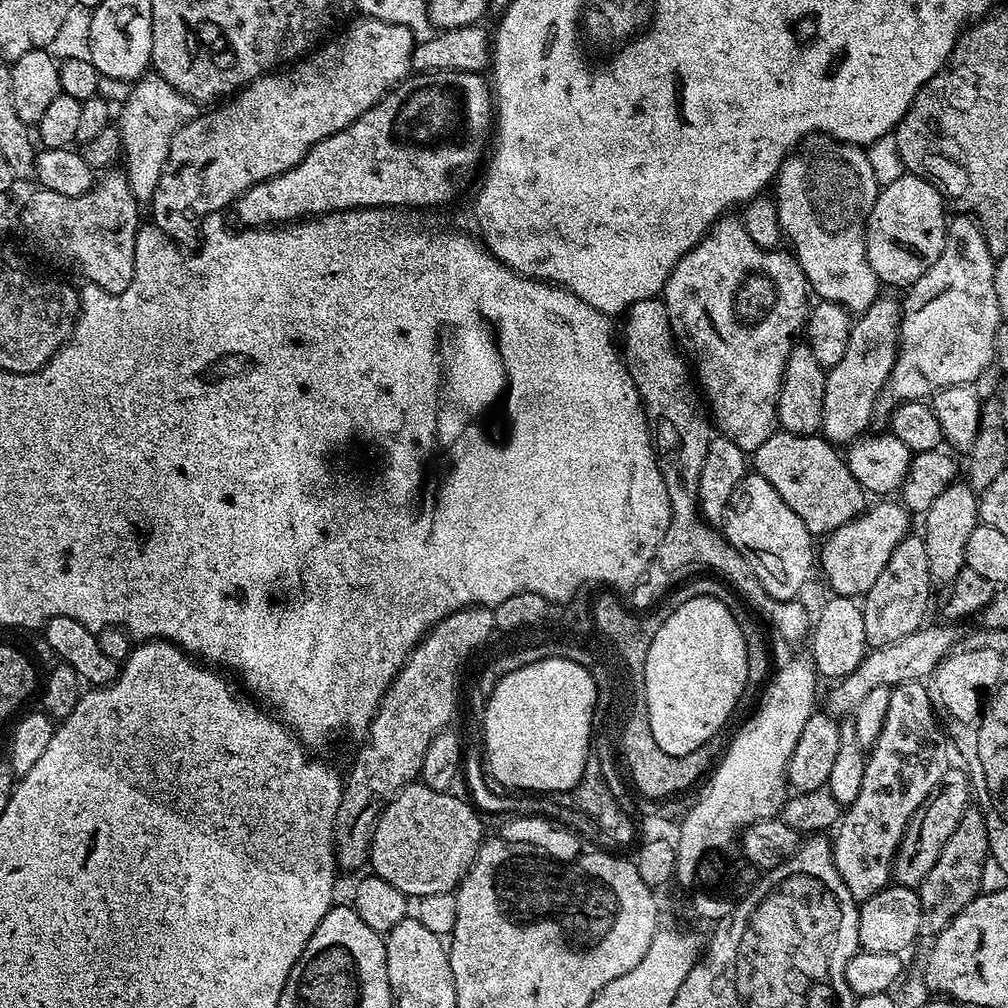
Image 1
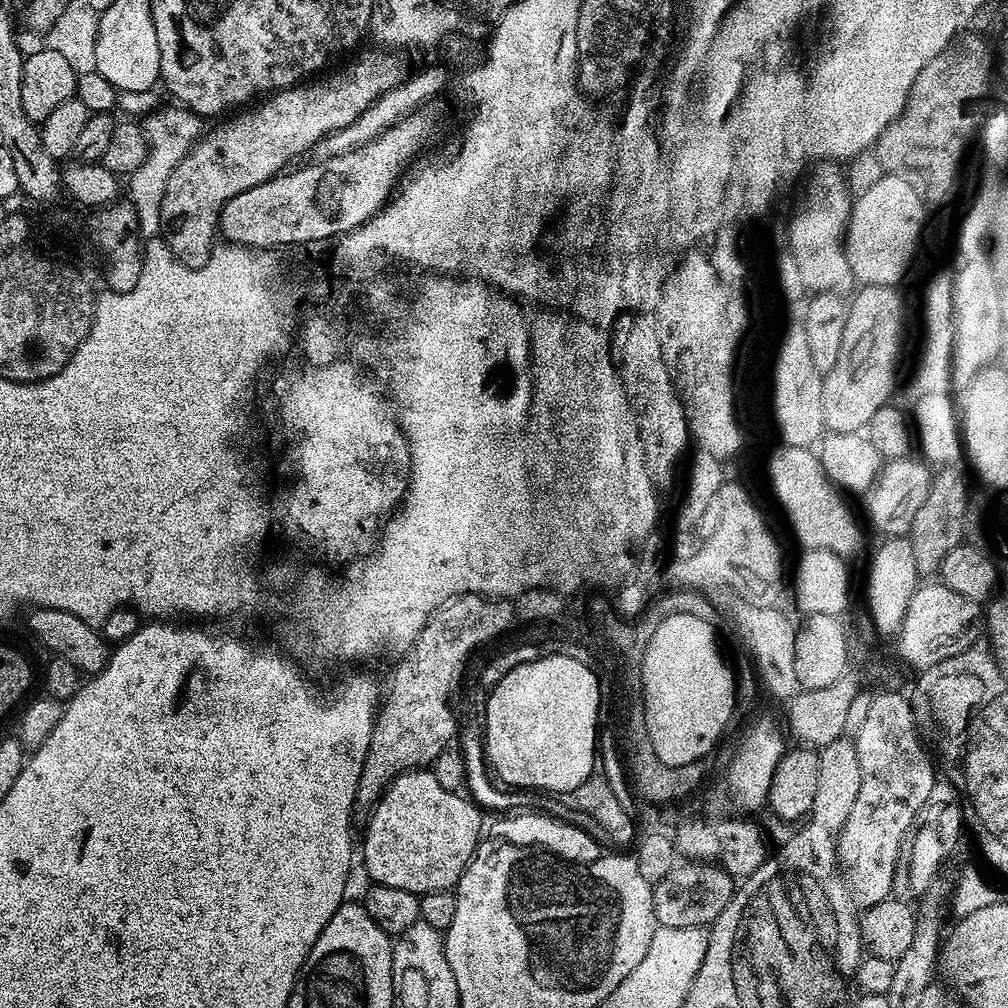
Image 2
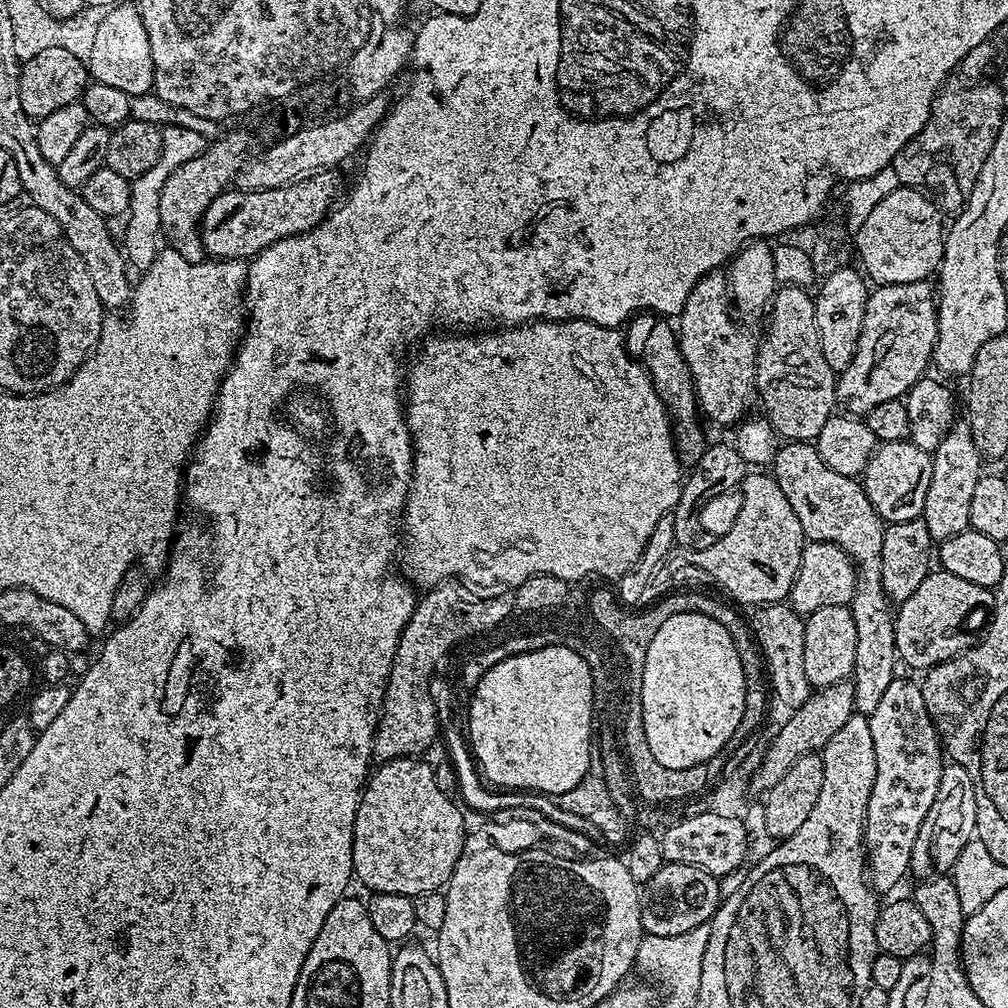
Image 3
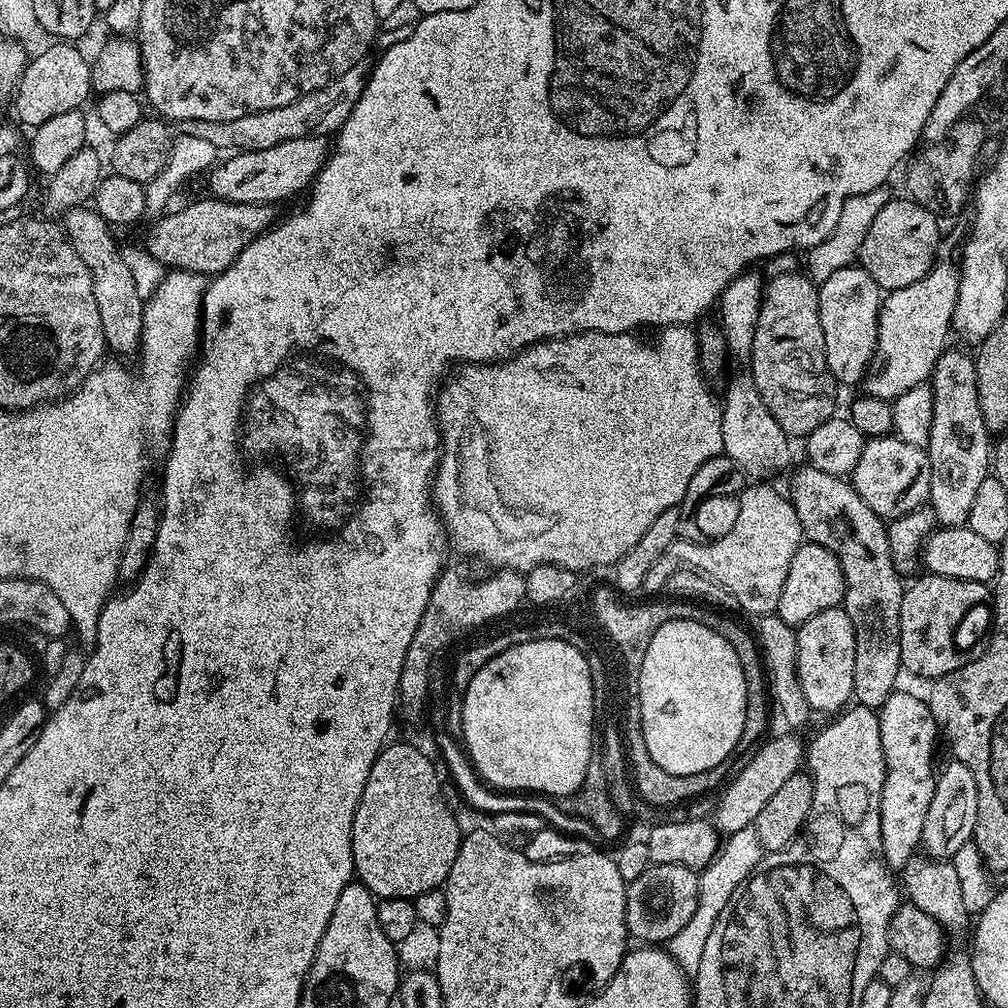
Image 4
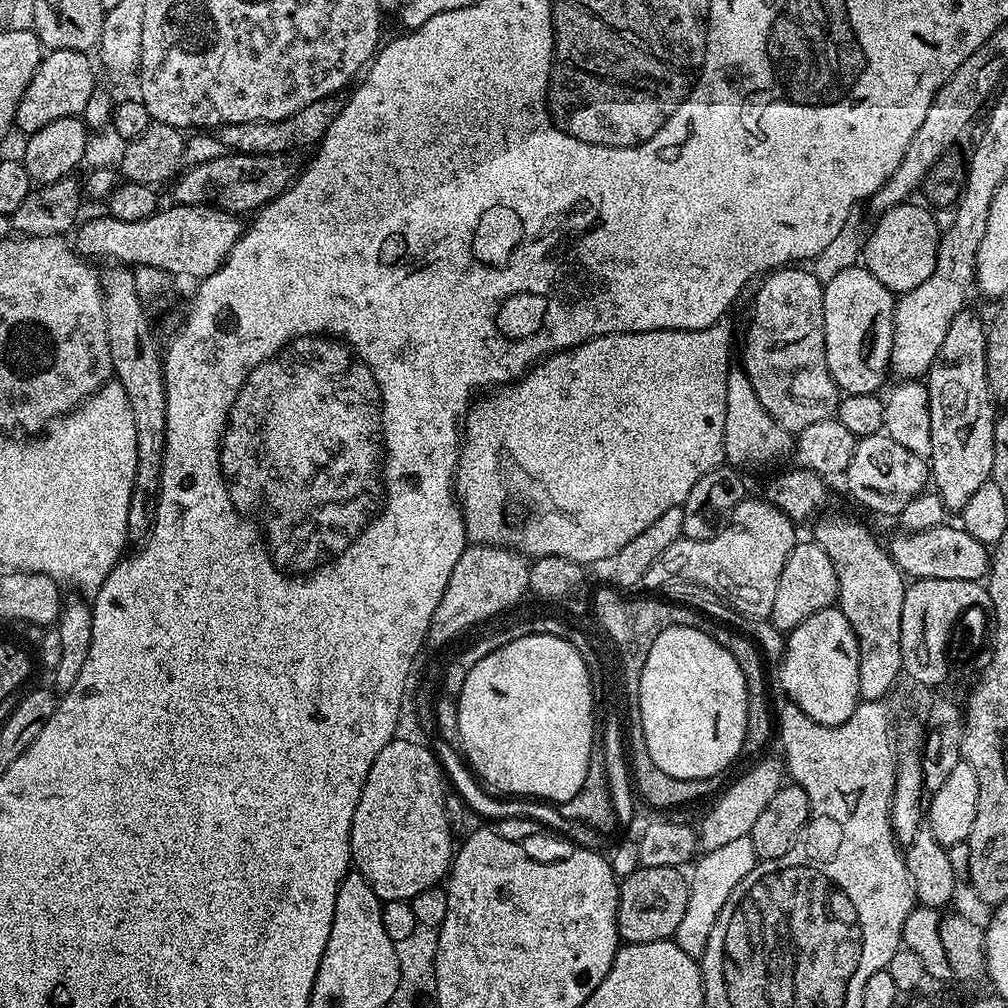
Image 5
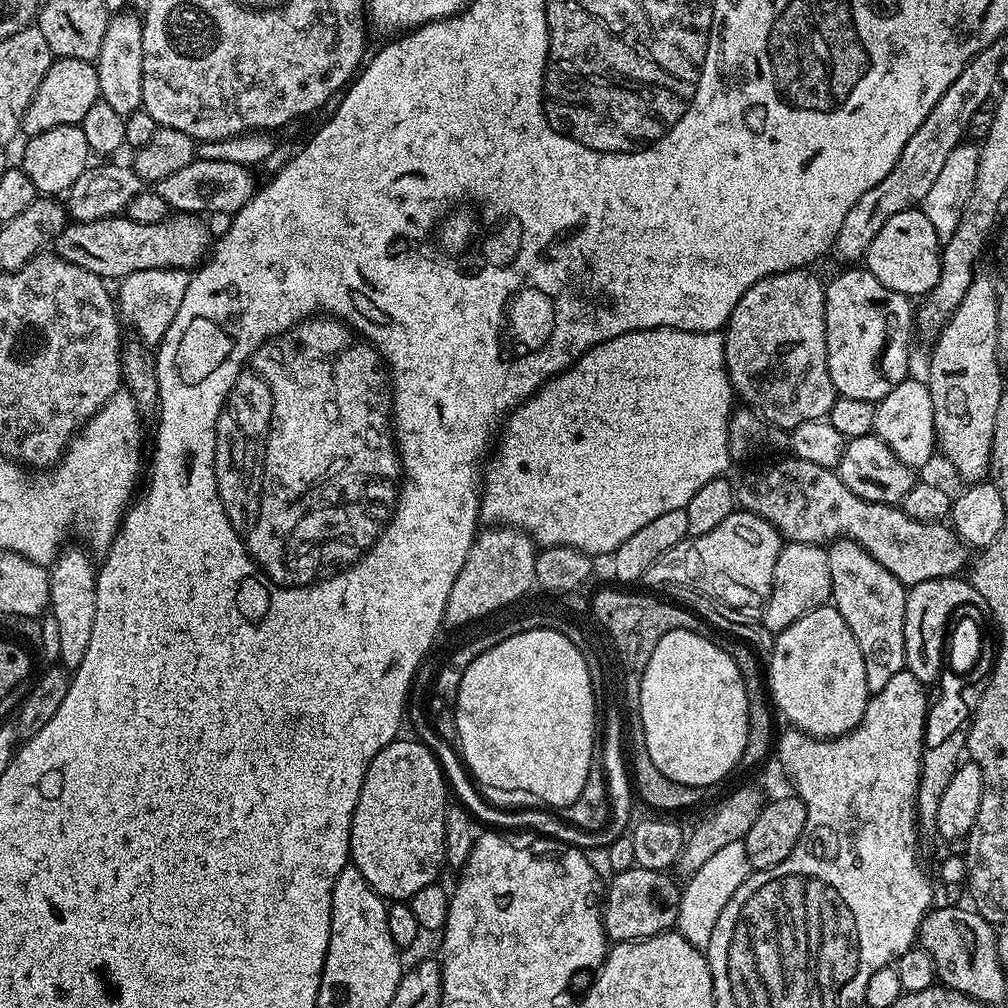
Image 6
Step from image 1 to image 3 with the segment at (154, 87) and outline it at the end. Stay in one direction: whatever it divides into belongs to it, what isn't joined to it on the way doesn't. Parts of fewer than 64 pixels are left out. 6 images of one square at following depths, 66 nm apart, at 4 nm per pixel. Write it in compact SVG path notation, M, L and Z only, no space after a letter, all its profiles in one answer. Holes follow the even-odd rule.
M167 125L161 131L161 136L160 160L154 162L154 166L150 166L150 170L146 170L146 174L142 174L136 180L131 181L130 206L126 213L128 225L124 228L124 240L122 236L122 251L125 261L137 270L149 268L156 257L156 253L162 248L162 243L160 244L160 232L162 233L160 202L162 186L166 186L166 178L170 178L170 174L174 174L174 170L178 170L178 166L198 158L198 154L202 154L206 147L206 140L202 134L198 134L195 130L181 128L178 125Z

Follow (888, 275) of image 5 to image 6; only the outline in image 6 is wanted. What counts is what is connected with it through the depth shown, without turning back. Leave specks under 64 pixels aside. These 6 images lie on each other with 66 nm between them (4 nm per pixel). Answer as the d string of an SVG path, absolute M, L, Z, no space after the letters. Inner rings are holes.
M919 207L902 210L902 214L894 214L874 242L870 242L866 257L866 270L882 282L890 290L909 298L927 297L940 277L940 254L942 241L935 233L934 226Z

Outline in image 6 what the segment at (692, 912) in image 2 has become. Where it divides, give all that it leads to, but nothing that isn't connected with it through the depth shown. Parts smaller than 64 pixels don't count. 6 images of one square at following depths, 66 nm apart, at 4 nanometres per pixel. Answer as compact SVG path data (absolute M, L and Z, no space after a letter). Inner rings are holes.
M630 867L615 873L606 884L602 901L604 910L604 933L609 941L642 940L654 934L669 931L676 923L676 888L669 873Z

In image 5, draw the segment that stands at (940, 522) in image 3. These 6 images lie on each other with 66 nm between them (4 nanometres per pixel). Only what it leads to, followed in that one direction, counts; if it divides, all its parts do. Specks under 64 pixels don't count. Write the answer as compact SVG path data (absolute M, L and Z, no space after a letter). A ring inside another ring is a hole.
M971 310L959 312L954 322L950 322L950 330L946 330L942 347L928 367L926 383L930 398L930 480L935 491L939 492L945 509L959 510L966 506L966 502L970 502L978 486L992 479L994 434L998 419L998 408L986 382L986 324Z

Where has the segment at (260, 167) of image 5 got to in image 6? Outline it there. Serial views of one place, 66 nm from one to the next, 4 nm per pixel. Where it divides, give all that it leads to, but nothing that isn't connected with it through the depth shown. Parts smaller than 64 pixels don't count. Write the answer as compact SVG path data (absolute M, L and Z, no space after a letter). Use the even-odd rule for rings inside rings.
M197 158L191 164L159 180L152 186L169 206L171 211L185 215L203 215L204 211L214 214L233 216L242 208L257 191L253 171L232 162L214 162L210 159Z

